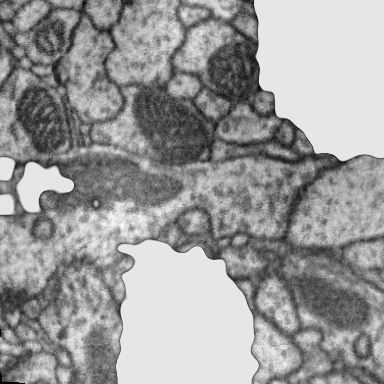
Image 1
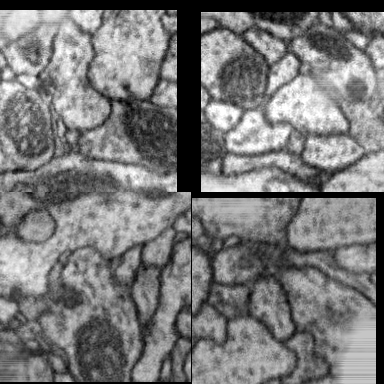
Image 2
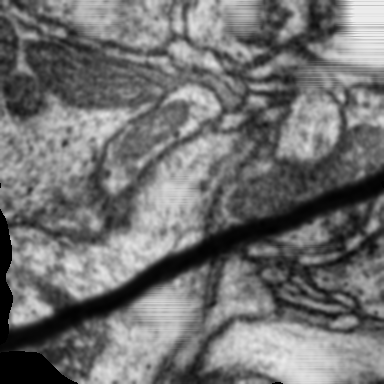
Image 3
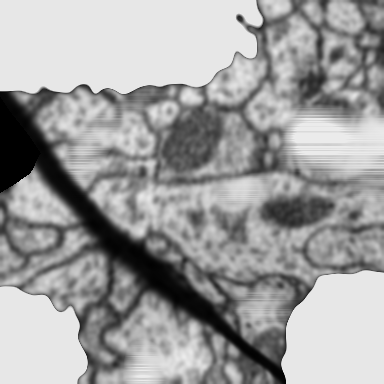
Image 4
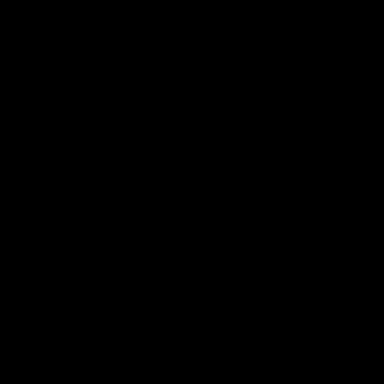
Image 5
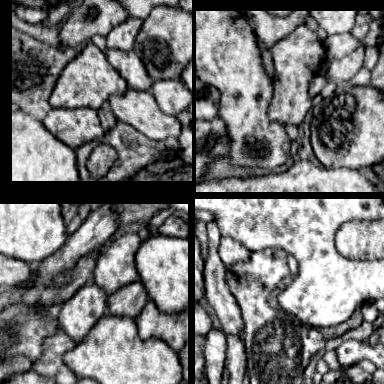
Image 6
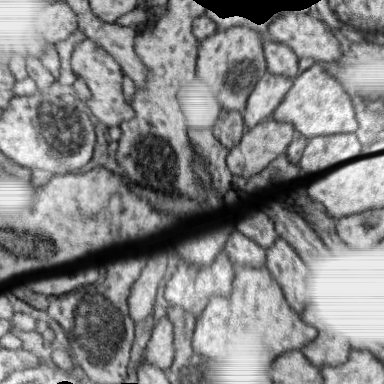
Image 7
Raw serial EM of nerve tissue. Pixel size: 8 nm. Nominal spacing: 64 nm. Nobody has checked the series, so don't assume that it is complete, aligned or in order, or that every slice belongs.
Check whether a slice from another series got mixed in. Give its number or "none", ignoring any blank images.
3

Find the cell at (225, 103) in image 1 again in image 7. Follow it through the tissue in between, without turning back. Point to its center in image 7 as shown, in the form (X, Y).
(228, 130)

